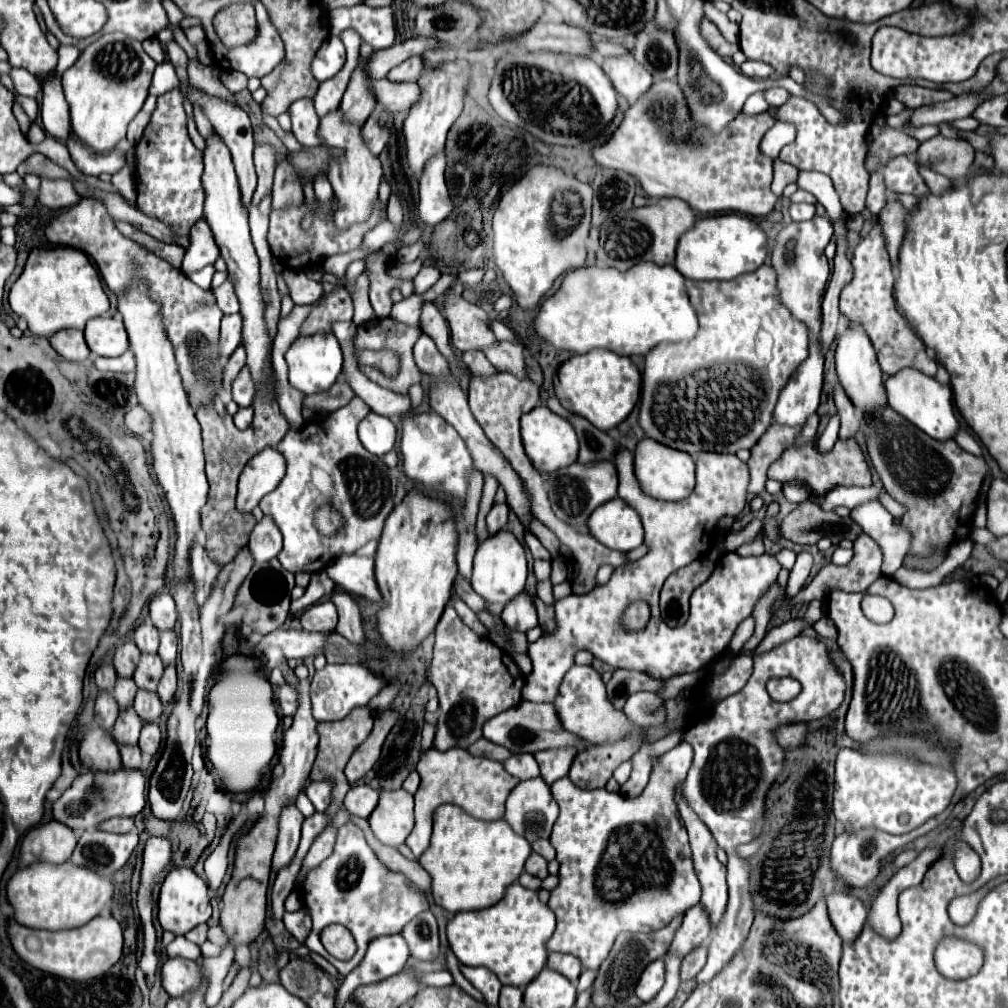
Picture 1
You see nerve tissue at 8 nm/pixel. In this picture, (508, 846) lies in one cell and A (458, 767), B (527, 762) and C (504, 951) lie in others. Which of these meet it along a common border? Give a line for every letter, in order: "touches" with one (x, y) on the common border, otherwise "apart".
A: touches (462, 810)
B: apart
C: touches (487, 906)

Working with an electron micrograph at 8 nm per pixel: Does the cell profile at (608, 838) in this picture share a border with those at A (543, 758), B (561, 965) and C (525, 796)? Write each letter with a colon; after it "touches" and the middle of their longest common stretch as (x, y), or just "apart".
A: touches (558, 779)
B: touches (568, 954)
C: touches (558, 811)

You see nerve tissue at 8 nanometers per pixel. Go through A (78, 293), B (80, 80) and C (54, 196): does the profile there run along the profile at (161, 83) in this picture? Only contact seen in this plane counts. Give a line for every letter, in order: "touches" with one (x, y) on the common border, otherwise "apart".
A: apart
B: touches (151, 79)
C: apart

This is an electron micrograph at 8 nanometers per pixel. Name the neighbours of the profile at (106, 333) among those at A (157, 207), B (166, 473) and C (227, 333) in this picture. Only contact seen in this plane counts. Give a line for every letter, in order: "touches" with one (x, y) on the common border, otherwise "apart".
A: apart
B: touches (127, 336)
C: apart

